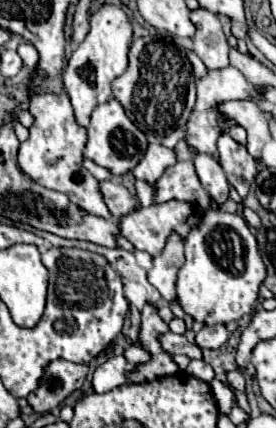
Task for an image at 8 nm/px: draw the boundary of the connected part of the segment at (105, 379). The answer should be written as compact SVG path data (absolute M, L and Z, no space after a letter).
M115 356L115 358L107 360L105 364L97 366L97 370L93 374L95 392L103 394L103 392L109 392L109 390L125 384L125 372L129 372L129 368L135 368L135 366L129 364L123 356Z

